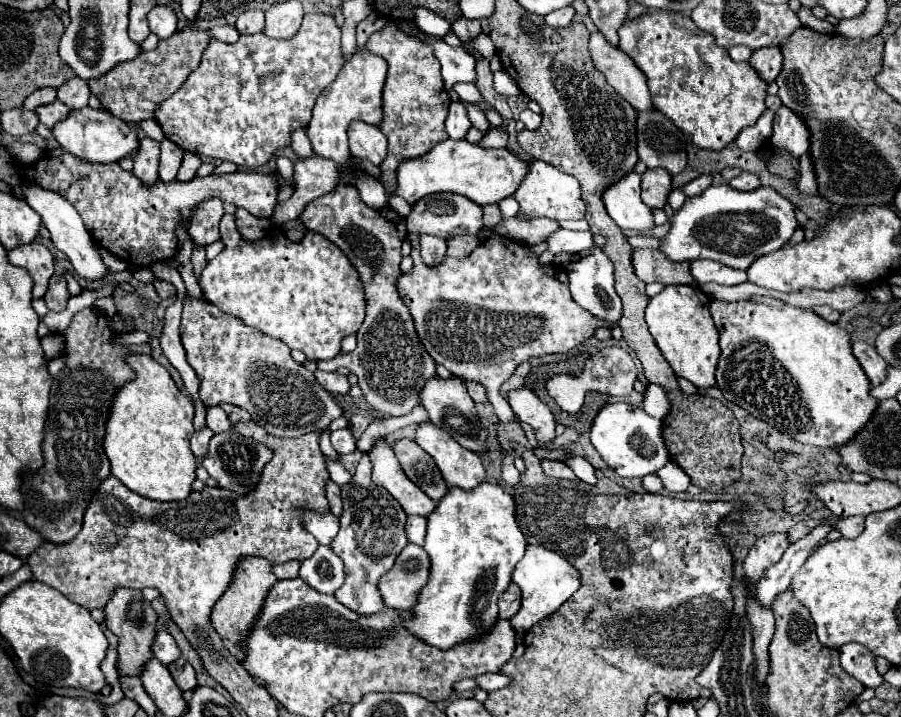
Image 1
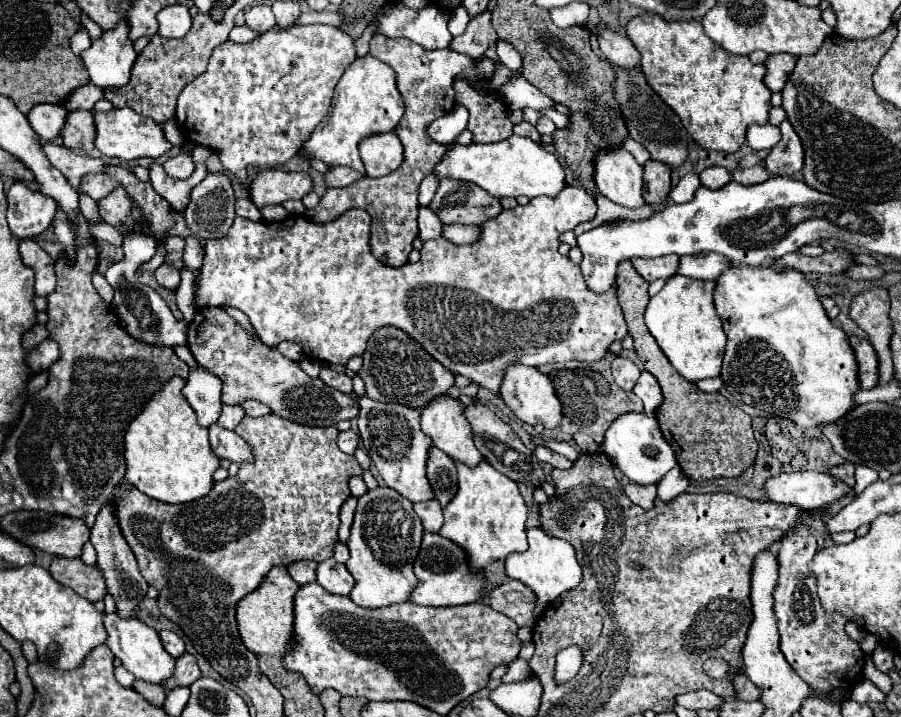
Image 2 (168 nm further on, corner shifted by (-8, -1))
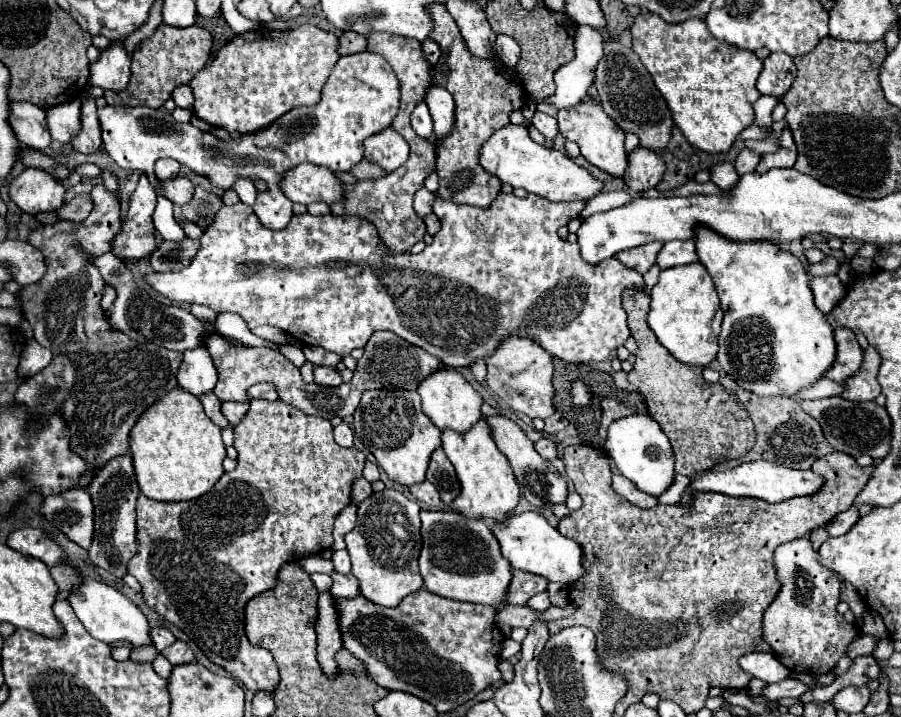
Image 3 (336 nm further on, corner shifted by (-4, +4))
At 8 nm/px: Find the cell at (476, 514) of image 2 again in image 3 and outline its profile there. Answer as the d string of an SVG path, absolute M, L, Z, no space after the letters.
M480 418L468 432L460 434L452 428L444 428L442 432L442 448L450 462L456 468L458 480L462 484L460 496L450 504L450 510L464 514L466 518L490 518L494 522L504 520L512 514L518 504L520 486L514 478L508 458L498 450L492 428L488 426L486 418Z

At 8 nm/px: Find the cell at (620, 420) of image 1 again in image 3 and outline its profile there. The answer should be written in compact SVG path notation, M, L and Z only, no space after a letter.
M648 414L624 416L610 424L604 452L614 460L616 468L628 478L640 492L660 496L674 482L674 452L668 436Z

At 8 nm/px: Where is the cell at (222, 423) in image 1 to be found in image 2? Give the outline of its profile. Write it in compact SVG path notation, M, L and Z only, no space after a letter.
M222 405L222 413L218 423L226 429L236 429L236 425L240 423L240 419L244 417L244 409L238 405Z

